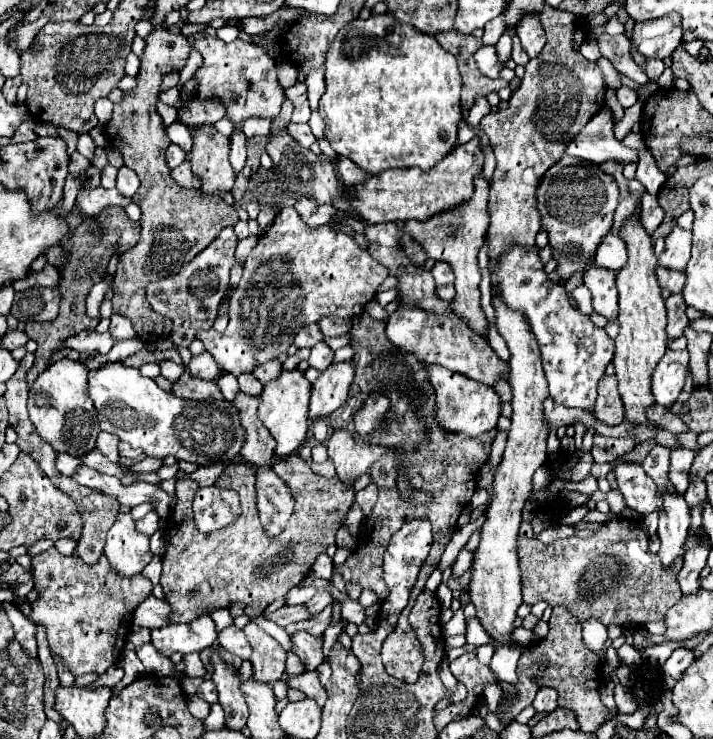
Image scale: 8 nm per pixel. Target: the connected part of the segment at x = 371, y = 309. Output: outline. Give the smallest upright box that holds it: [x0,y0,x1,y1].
[365,300,389,320]

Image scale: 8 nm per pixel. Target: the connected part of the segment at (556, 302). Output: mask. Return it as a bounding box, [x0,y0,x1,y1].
[497,246,615,408]

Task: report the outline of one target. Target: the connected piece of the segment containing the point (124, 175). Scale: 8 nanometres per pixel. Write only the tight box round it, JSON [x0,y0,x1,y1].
[117,166,139,196]

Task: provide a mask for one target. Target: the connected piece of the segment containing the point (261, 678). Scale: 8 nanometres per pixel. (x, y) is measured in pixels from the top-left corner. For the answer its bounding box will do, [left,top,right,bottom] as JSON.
[243,622,287,684]

